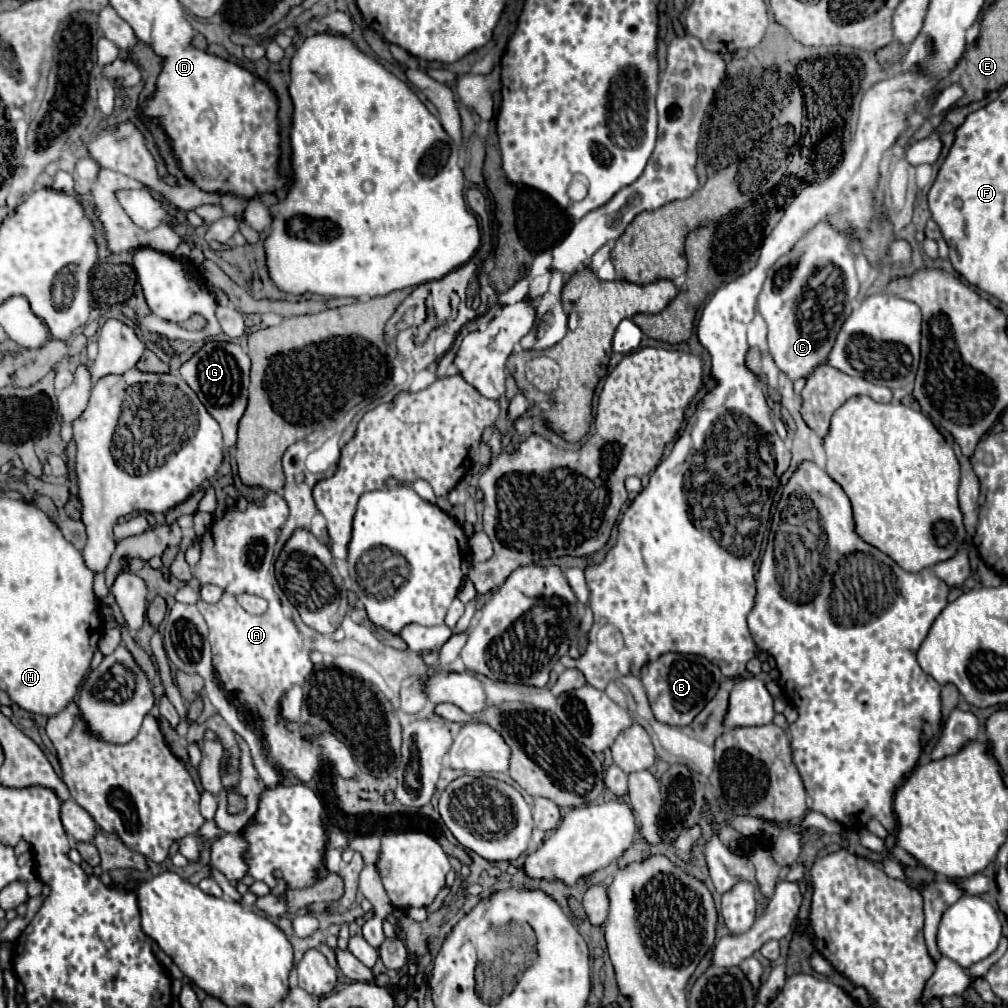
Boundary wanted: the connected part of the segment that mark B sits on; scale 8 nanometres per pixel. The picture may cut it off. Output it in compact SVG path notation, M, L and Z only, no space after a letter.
M665 653L657 661L647 663L639 679L643 683L655 719L671 727L685 727L691 725L693 719L703 711L703 707L715 697L723 675L717 665L713 665L705 657Z

